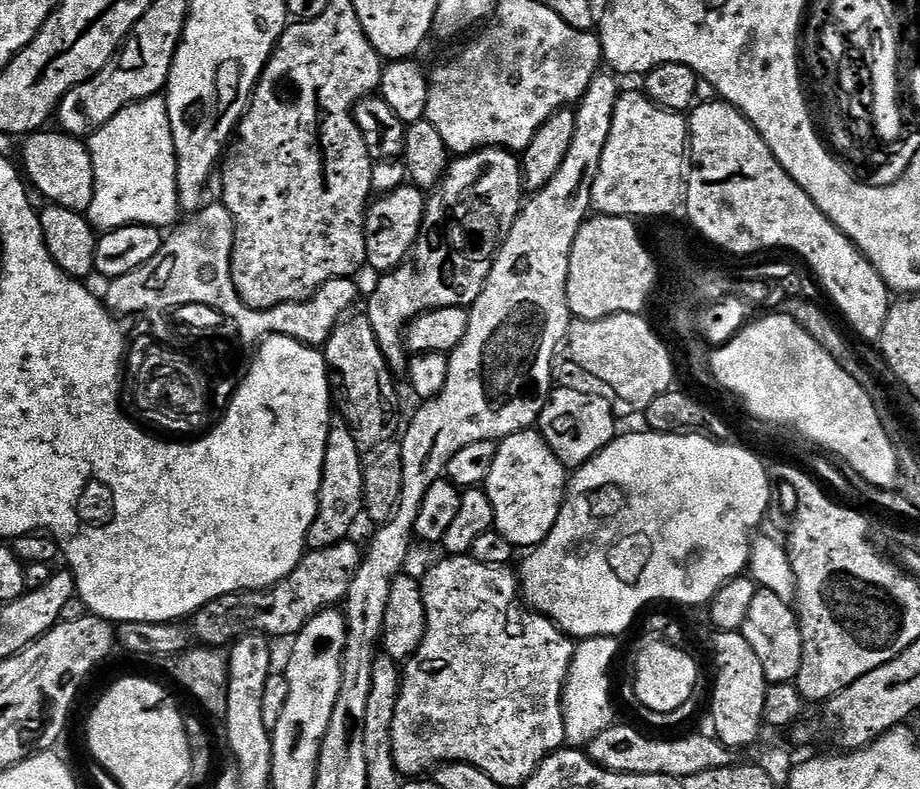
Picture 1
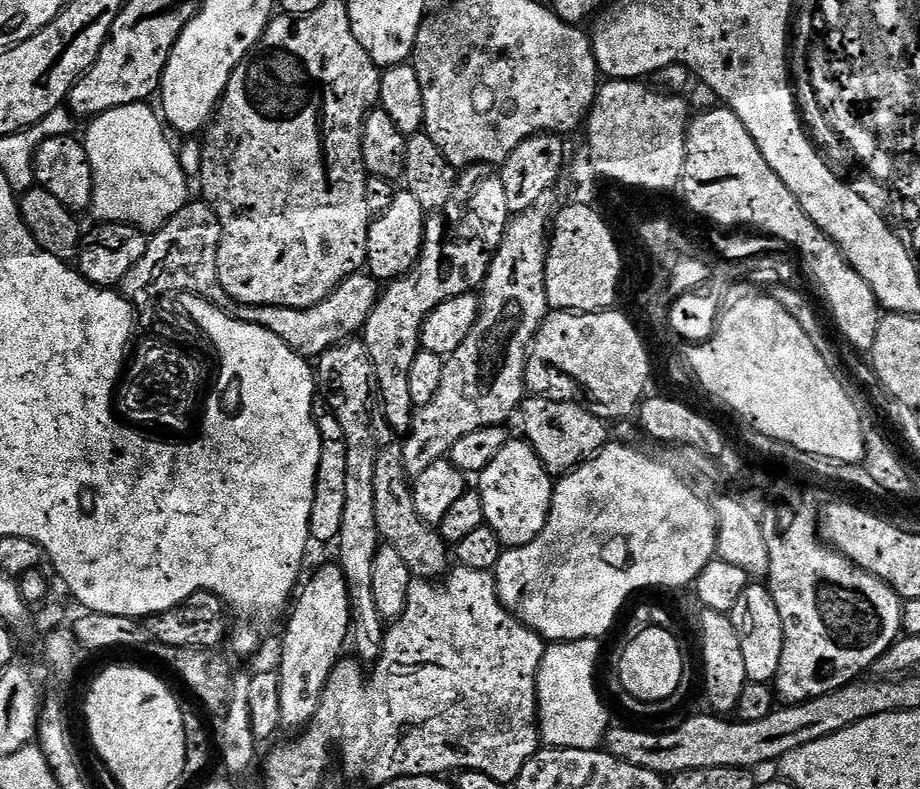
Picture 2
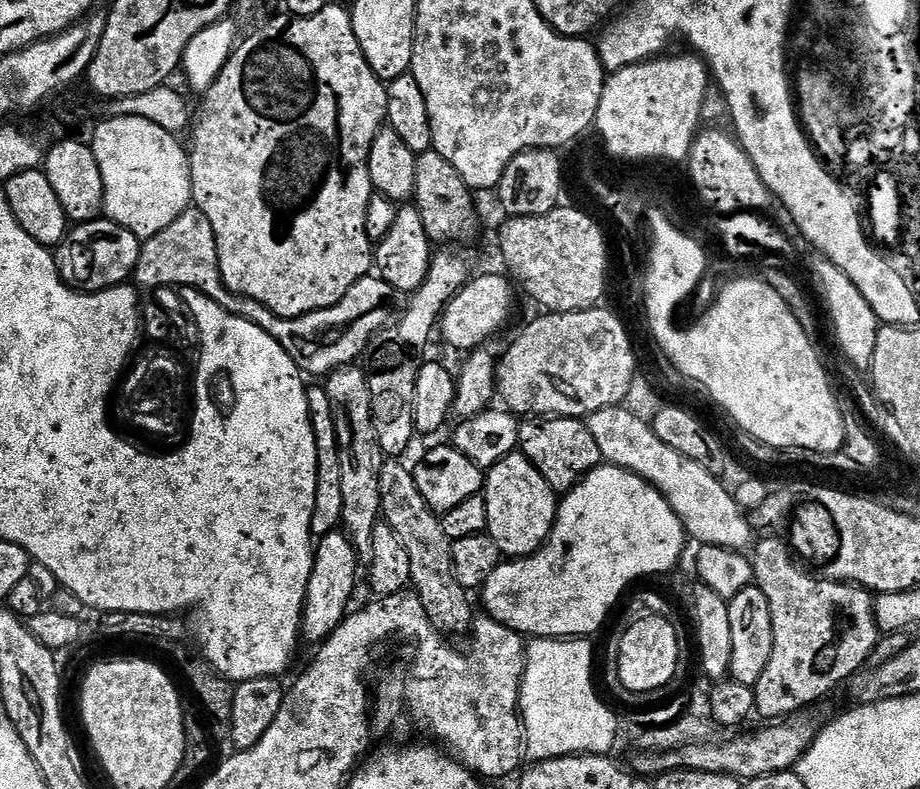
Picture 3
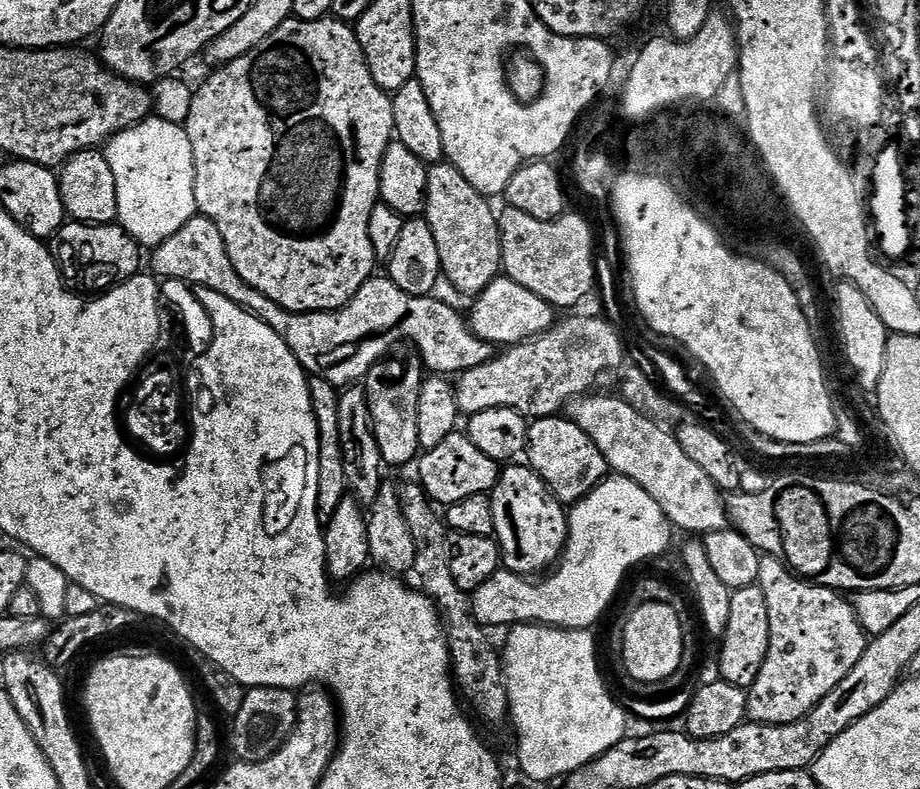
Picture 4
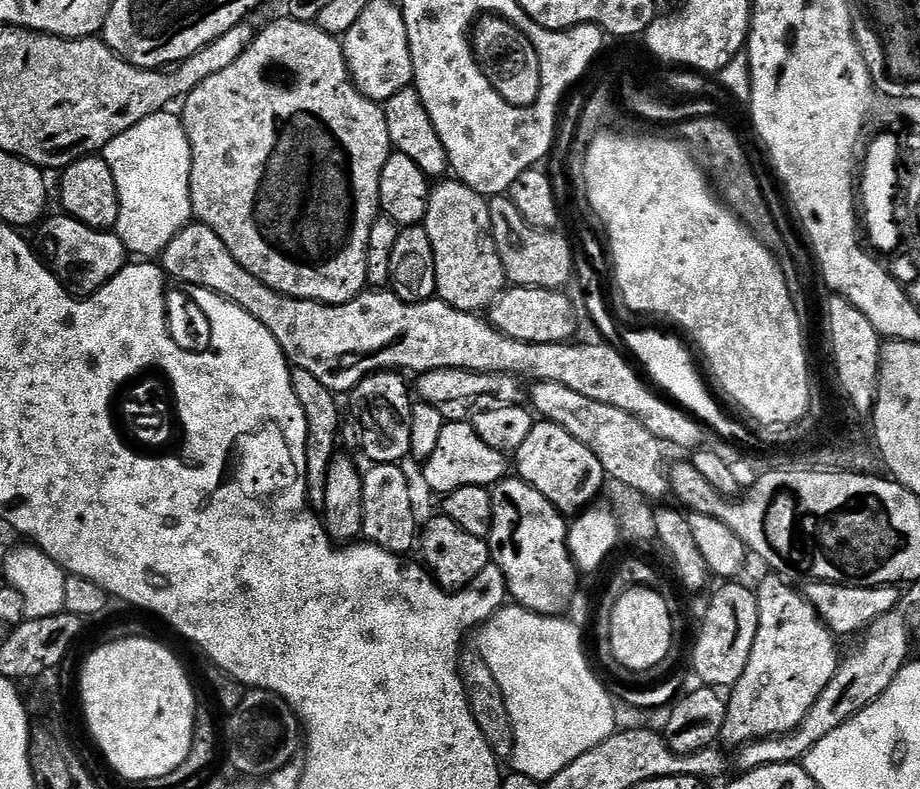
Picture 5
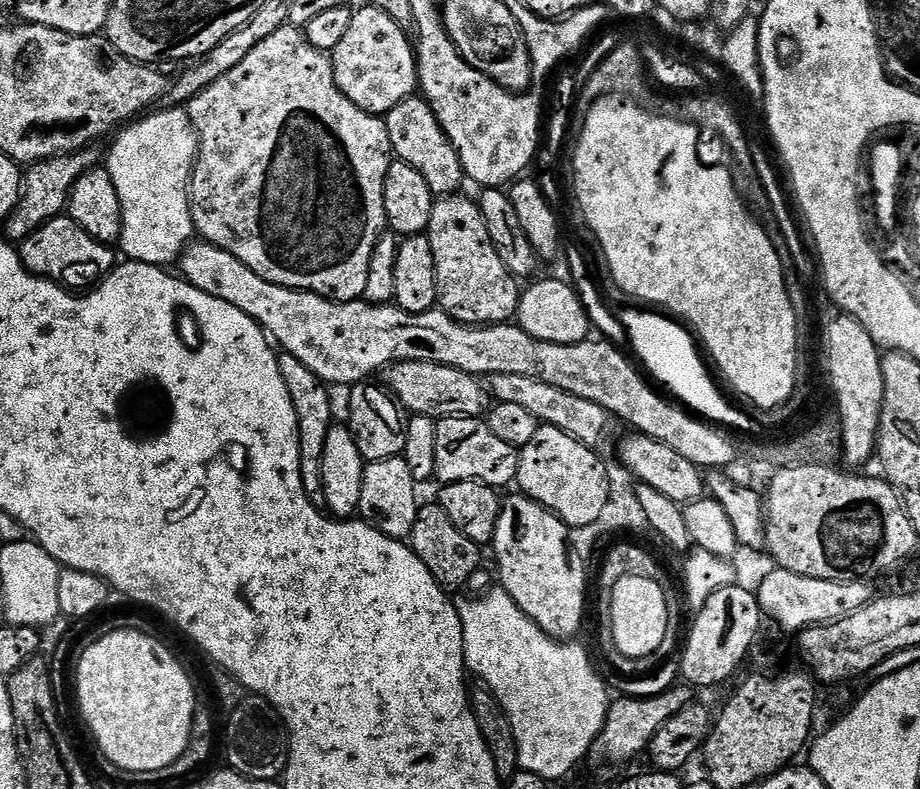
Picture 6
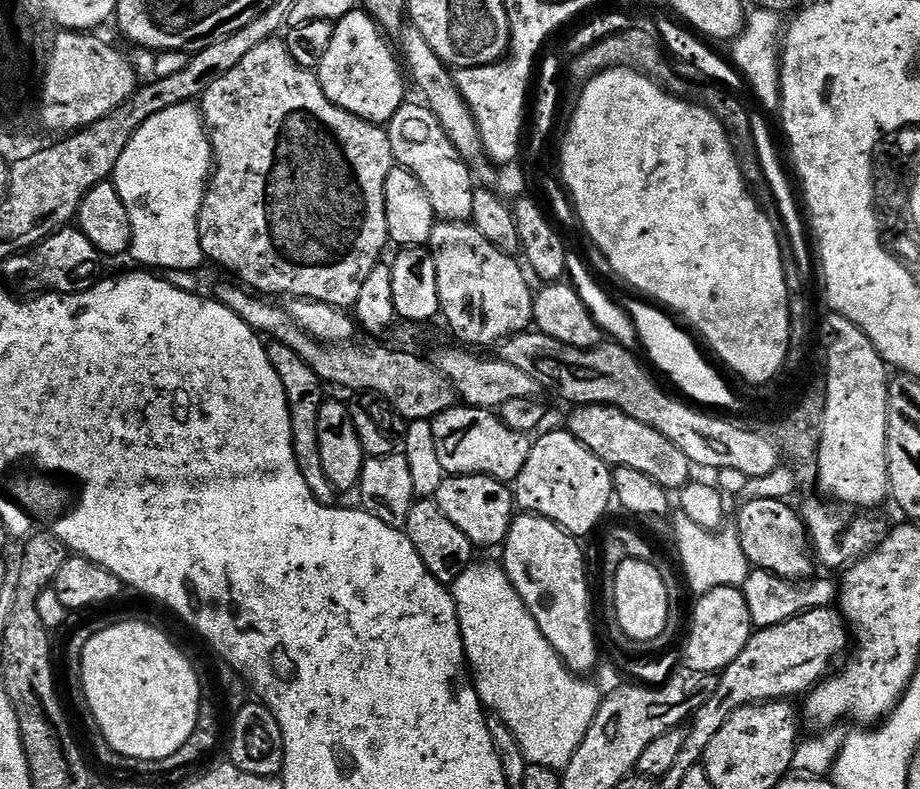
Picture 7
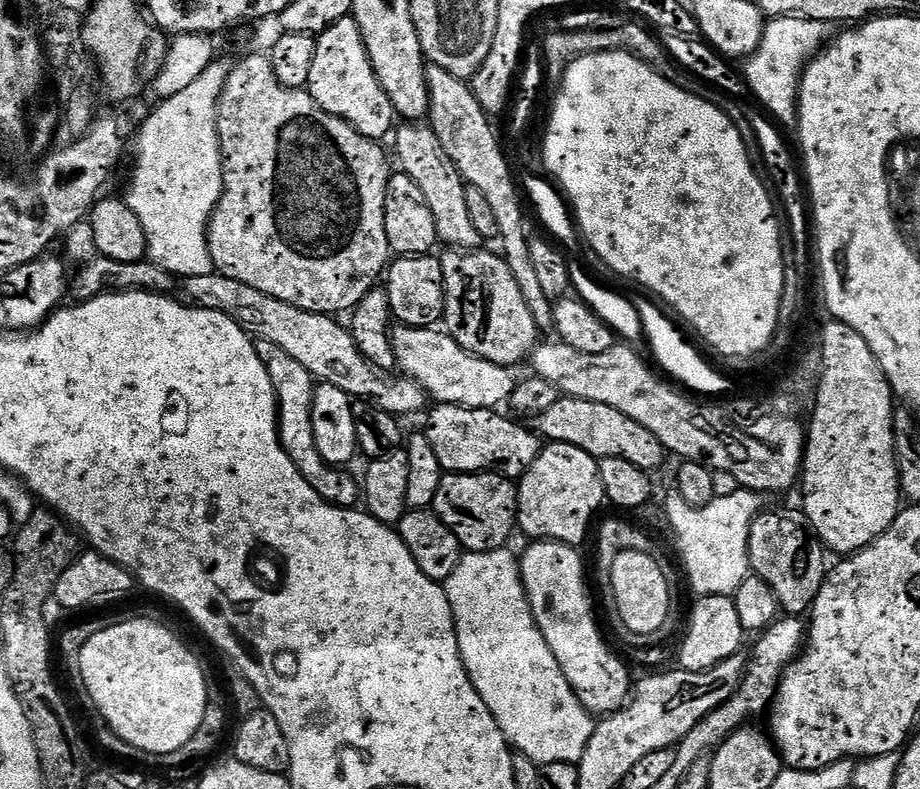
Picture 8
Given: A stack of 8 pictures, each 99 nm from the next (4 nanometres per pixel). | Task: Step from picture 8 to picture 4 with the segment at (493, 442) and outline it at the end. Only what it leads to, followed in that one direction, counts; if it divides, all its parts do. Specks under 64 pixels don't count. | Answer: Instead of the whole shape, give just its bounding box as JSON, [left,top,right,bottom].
[418,430,501,506]

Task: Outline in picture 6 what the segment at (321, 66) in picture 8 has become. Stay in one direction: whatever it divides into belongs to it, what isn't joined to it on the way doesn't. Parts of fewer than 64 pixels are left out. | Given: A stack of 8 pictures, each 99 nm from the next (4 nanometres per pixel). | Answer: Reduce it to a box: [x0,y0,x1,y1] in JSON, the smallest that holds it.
[330,6,418,118]

